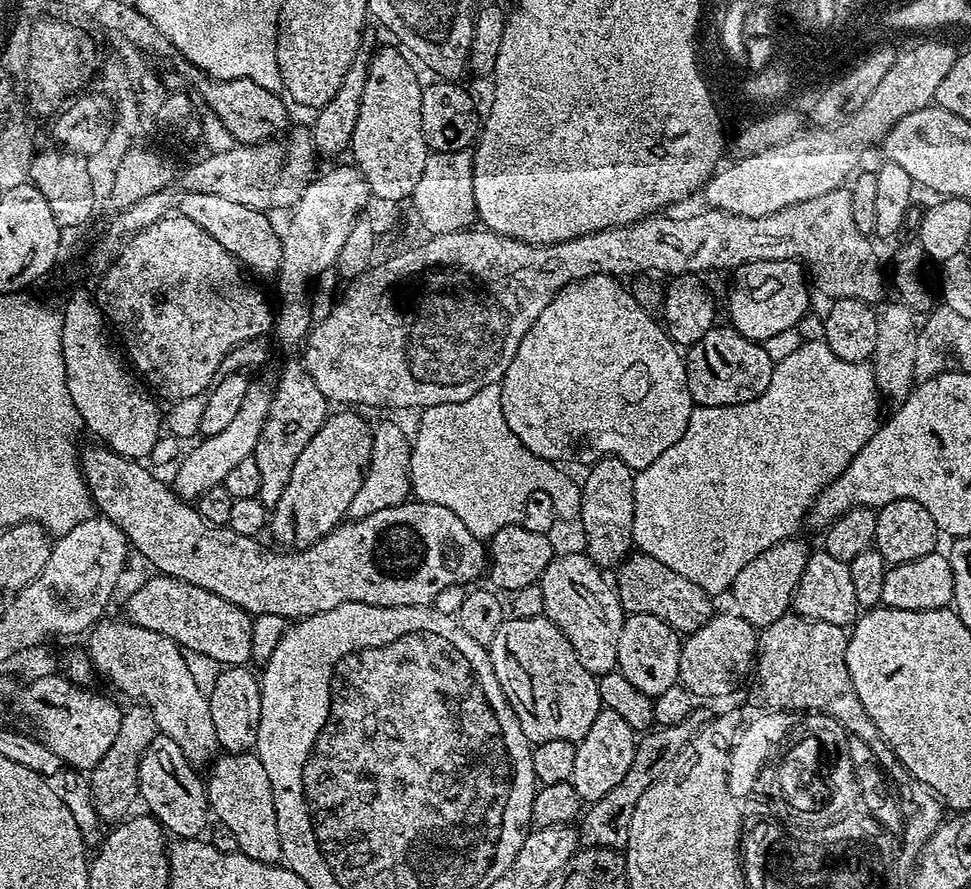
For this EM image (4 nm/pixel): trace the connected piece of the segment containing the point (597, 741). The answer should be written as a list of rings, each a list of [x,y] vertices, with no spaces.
[[[601,707],[594,718],[594,726],[586,730],[586,734],[576,744],[574,754],[574,774],[570,783],[578,790],[581,801],[591,802],[603,798],[609,790],[614,790],[618,782],[622,782],[626,770],[630,770],[630,762],[634,762],[637,733],[614,710]]]

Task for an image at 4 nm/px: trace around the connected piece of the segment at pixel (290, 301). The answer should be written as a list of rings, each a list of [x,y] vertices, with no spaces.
[[[336,168],[325,176],[317,175],[300,193],[300,200],[291,209],[288,229],[283,229],[282,262],[274,277],[276,296],[280,305],[274,308],[274,333],[284,344],[307,337],[314,321],[308,305],[310,285],[322,270],[333,267],[338,250],[346,243],[350,230],[361,219],[364,207],[370,201],[368,184],[359,168]]]

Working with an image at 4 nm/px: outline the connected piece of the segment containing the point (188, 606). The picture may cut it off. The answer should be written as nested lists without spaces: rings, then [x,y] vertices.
[[[159,574],[153,575],[153,577],[127,600],[125,615],[129,623],[170,637],[180,645],[181,649],[208,656],[222,666],[242,666],[251,659],[253,617],[249,616],[244,609],[226,602],[224,598],[219,598],[212,591],[192,586],[180,579],[172,579]]]

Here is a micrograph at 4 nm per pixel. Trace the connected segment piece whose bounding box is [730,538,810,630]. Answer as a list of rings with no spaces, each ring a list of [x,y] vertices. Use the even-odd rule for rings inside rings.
[[[789,538],[770,550],[758,554],[750,566],[738,574],[730,589],[730,596],[740,603],[739,611],[746,622],[757,630],[770,626],[770,622],[778,622],[792,608],[792,595],[796,592],[798,582],[806,570],[810,548],[800,538]]]

